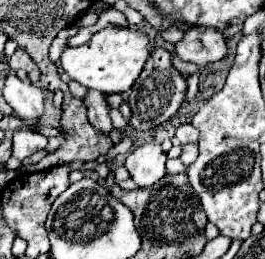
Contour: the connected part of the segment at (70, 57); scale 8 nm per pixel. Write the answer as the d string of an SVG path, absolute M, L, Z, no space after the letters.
M103 28L91 36L89 42L77 48L65 48L61 54L63 70L71 80L83 84L89 90L99 90L103 94L123 94L129 92L137 80L143 64L149 56L149 40L141 30L135 28Z

